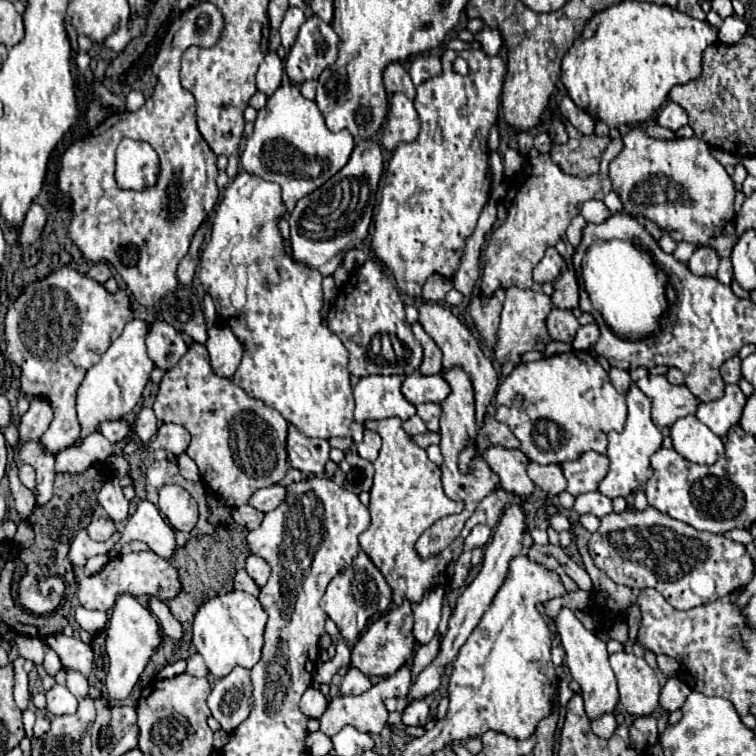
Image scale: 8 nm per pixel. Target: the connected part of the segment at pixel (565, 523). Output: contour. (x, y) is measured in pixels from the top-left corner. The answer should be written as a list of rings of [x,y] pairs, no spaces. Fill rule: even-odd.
[[[555,514],[549,518],[549,525],[552,526],[557,532],[569,531],[571,523],[569,519],[561,514]]]

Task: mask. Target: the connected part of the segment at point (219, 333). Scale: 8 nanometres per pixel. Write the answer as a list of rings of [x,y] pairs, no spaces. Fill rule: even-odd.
[[[215,323],[209,329],[209,339],[205,347],[209,351],[215,373],[219,373],[221,377],[233,377],[243,357],[243,345],[231,331],[231,327]]]

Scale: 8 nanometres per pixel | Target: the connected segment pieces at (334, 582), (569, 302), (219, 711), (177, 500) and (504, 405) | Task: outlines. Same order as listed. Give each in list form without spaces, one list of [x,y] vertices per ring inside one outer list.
[[[359,551],[359,555],[353,559],[353,563],[331,579],[327,591],[321,599],[321,609],[337,625],[337,629],[345,641],[359,639],[359,635],[365,631],[369,619],[375,613],[387,611],[389,605],[391,605],[391,587],[387,585],[385,577],[373,565],[373,561],[369,559],[369,555],[365,551]]]
[[[567,269],[559,275],[559,279],[553,283],[555,293],[551,297],[553,305],[559,309],[575,309],[579,307],[579,283],[573,269]]]
[[[235,667],[229,675],[215,683],[213,691],[209,693],[207,705],[223,731],[231,733],[231,729],[235,729],[249,717],[253,701],[251,691],[253,687],[249,669],[243,667]]]
[[[163,485],[159,489],[159,511],[177,531],[193,531],[197,523],[197,501],[179,485]]]
[[[569,351],[539,361],[519,363],[511,375],[501,381],[495,397],[495,409],[495,419],[509,425],[513,435],[521,441],[523,453],[539,465],[573,461],[585,451],[597,451],[605,455],[607,433],[623,431],[627,419],[627,405],[623,395],[611,385],[607,371],[587,351]]]

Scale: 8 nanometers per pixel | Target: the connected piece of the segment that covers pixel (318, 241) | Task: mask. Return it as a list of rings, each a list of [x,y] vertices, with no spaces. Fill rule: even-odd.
[[[363,139],[355,145],[347,165],[337,175],[297,201],[295,209],[289,213],[293,249],[291,257],[295,263],[317,269],[321,275],[333,275],[333,271],[341,265],[343,255],[349,249],[361,245],[367,237],[381,173],[381,145],[373,139]]]

